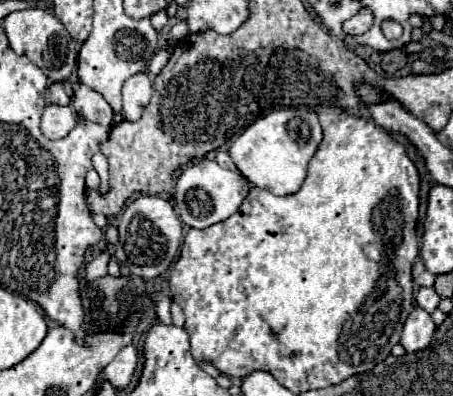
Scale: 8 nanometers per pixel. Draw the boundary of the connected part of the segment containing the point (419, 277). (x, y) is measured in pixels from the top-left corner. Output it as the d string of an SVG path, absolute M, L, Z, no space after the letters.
M417 260L413 266L413 282L419 286L433 286L433 282L435 282L435 276L425 270L421 260Z

